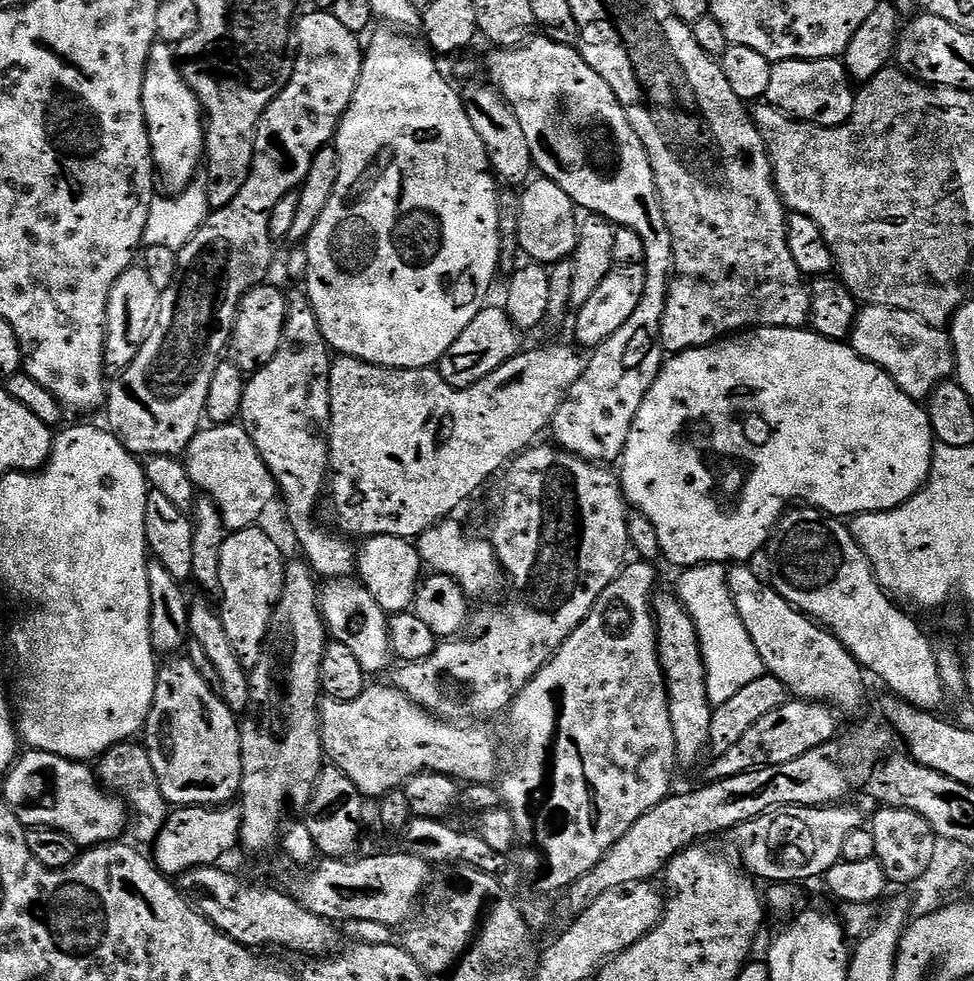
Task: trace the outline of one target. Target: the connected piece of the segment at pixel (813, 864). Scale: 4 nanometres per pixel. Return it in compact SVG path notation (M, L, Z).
M852 802L818 808L771 808L735 829L740 847L738 860L757 881L792 884L796 880L816 880L827 877L830 869L840 863L842 845L854 830L865 827L863 816Z

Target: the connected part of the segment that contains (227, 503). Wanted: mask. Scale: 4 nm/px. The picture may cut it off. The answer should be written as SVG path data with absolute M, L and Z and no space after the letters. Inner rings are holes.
M239 423L201 427L197 431L196 437L190 442L187 452L183 453L182 459L197 489L218 506L218 510L222 514L222 522L229 532L253 527L259 521L256 519L271 506L272 499L277 499L276 479L270 474L262 454L258 454L250 434Z

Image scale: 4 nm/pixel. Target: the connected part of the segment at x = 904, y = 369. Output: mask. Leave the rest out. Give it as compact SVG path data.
M870 304L856 313L856 325L850 337L852 349L871 364L876 364L912 400L927 401L935 388L953 375L956 355L944 328L930 326L906 310Z

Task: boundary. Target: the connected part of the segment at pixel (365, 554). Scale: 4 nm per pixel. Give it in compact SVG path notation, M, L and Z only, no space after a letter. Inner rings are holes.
M370 536L359 545L356 554L356 572L361 584L370 594L374 594L374 602L382 606L389 614L409 611L416 603L416 592L422 579L422 561L420 549L412 540L403 540L397 536Z

